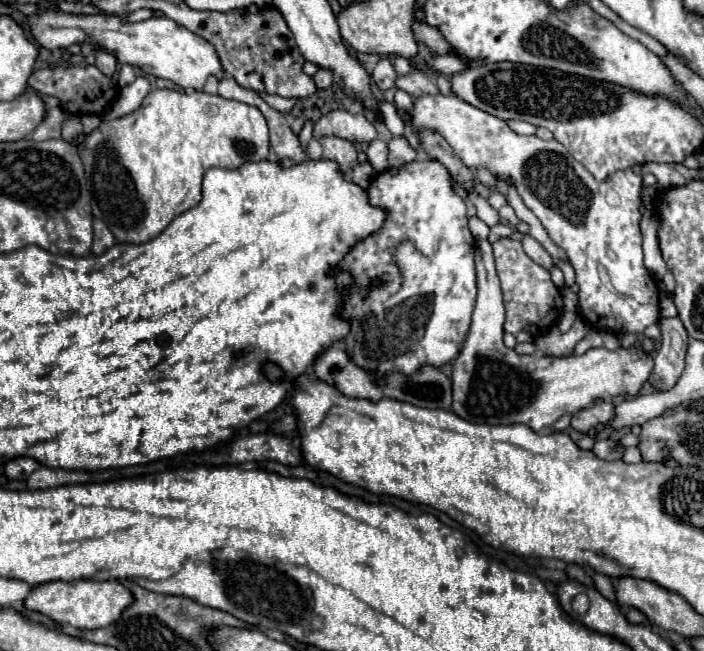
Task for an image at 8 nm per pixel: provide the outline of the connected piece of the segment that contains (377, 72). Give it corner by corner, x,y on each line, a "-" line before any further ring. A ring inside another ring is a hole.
381,58
373,70
373,80
377,82
377,86
381,90
387,90
387,88
393,88
395,86
395,80
397,80
397,72
393,68
393,62
389,58

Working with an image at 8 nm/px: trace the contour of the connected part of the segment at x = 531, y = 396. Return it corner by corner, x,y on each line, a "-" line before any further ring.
477,240
475,244
475,266
477,266
477,302
473,310
473,322
463,342
459,356
453,362
453,412
461,418
477,424
525,424
535,432
549,428
563,414
575,414
595,402
613,400
617,396
637,396
641,386
647,382
653,370
653,352
645,352
643,344
633,344
629,348
619,346
617,350
607,348
591,348
585,354
569,354
569,356
547,356
547,354
531,354
519,356
515,350
503,344
503,322
505,322
505,306
501,296
501,286
495,272
493,248
489,240

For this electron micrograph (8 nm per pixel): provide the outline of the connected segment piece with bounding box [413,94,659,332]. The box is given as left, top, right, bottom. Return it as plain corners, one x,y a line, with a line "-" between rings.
419,96
413,106
413,128
437,130
455,154
469,168
489,168
499,180
511,180
523,198
525,206
541,220
551,240
567,252
569,262
575,268
575,282
579,284
579,312
587,318
593,328
613,332
643,332
645,326
657,324
659,320
659,290
651,272
643,264
641,250
641,190
643,180
631,168
613,174
607,182
597,182
559,142
541,140
537,136
515,134
501,118
495,118
457,96

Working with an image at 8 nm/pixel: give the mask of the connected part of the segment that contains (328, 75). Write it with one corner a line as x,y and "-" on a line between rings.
319,68
317,74
313,76
317,88
329,88
333,82
335,82
335,72
333,70
325,70
325,68

